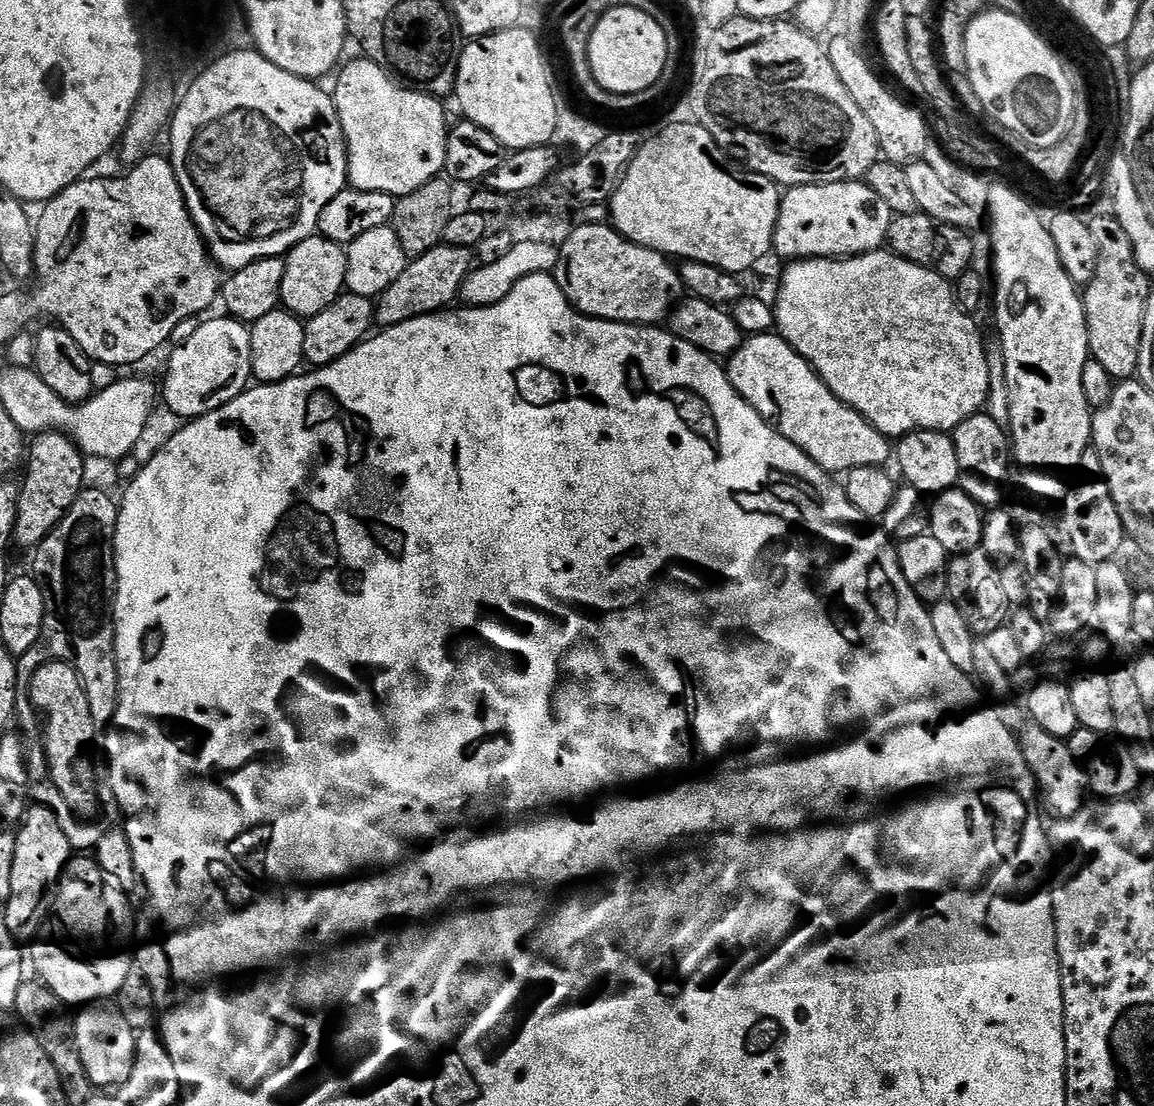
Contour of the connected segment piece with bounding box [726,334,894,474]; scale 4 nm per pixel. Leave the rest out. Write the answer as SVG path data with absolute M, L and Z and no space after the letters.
M778 334L749 335L739 350L727 357L726 371L734 390L738 390L738 394L742 394L742 398L746 398L746 402L750 402L754 410L758 410L767 424L772 425L778 434L782 434L782 438L794 442L798 450L802 450L828 472L846 474L862 466L878 468L887 465L887 460L889 463L893 459L894 448L889 437L883 436L873 424L862 418L858 410L839 400L830 386L826 386L824 379L812 369L810 362L806 362L806 358L802 358L802 354L798 354L798 350L794 350L794 346L787 344Z

